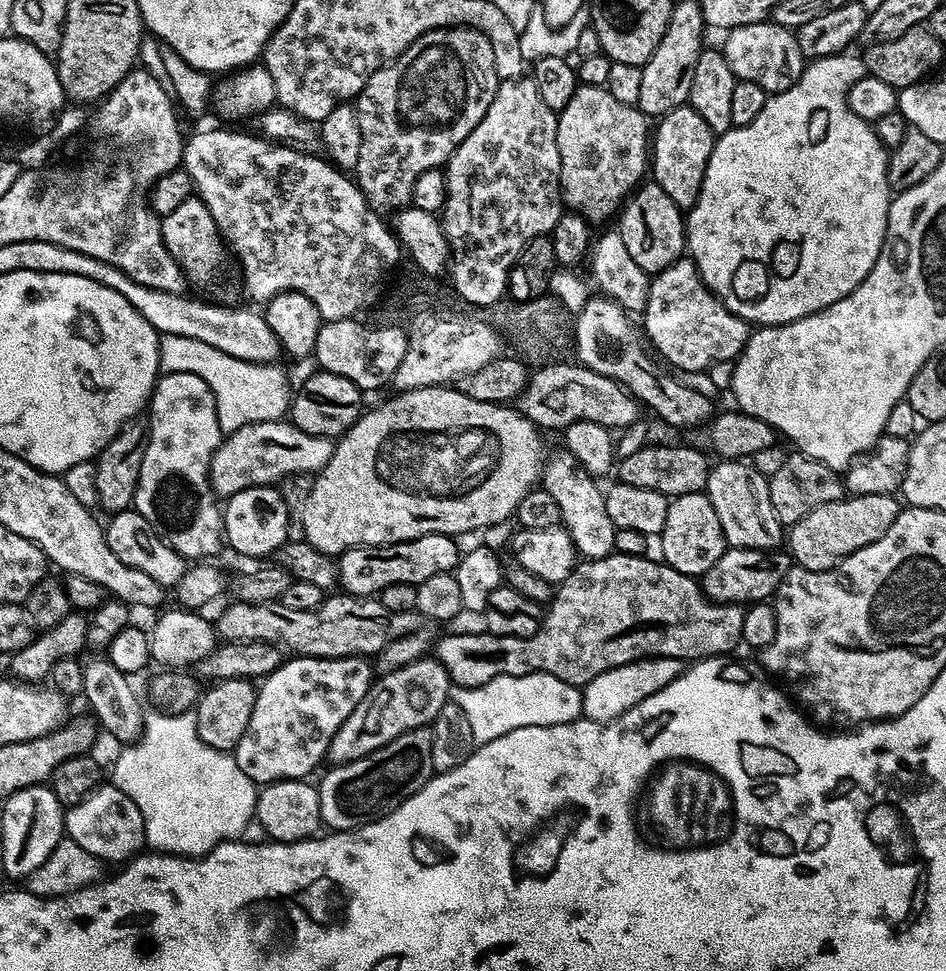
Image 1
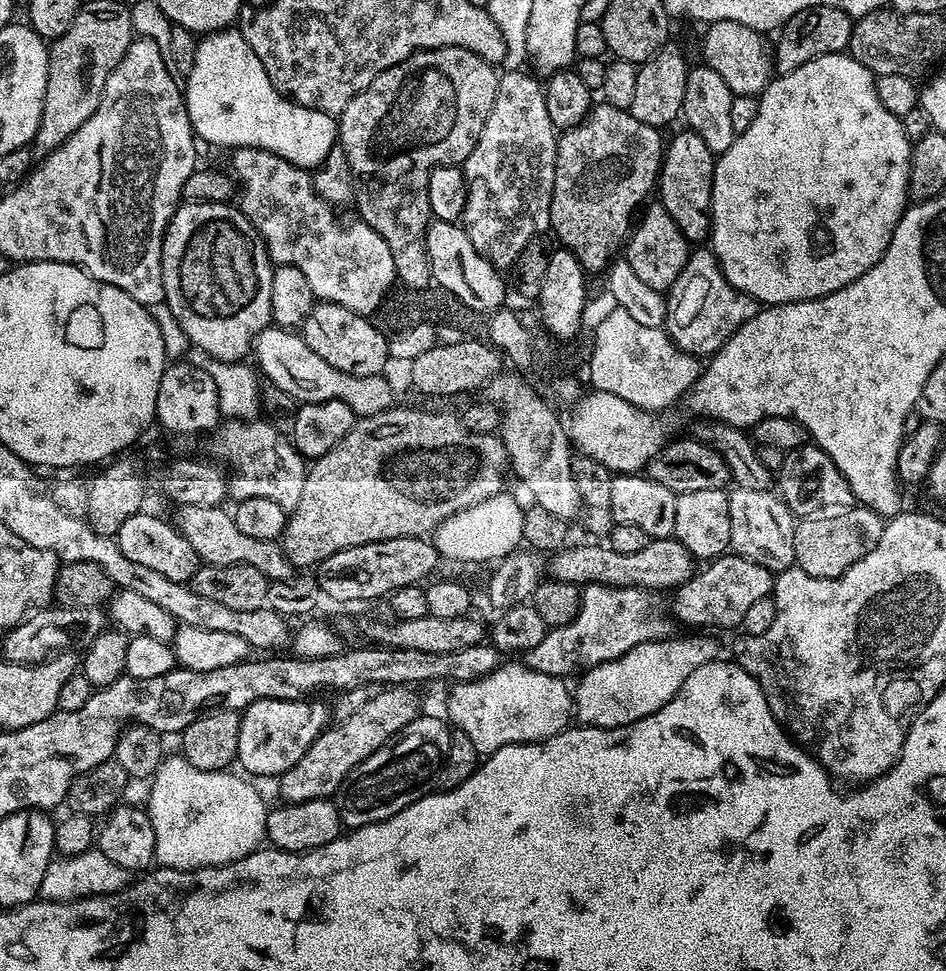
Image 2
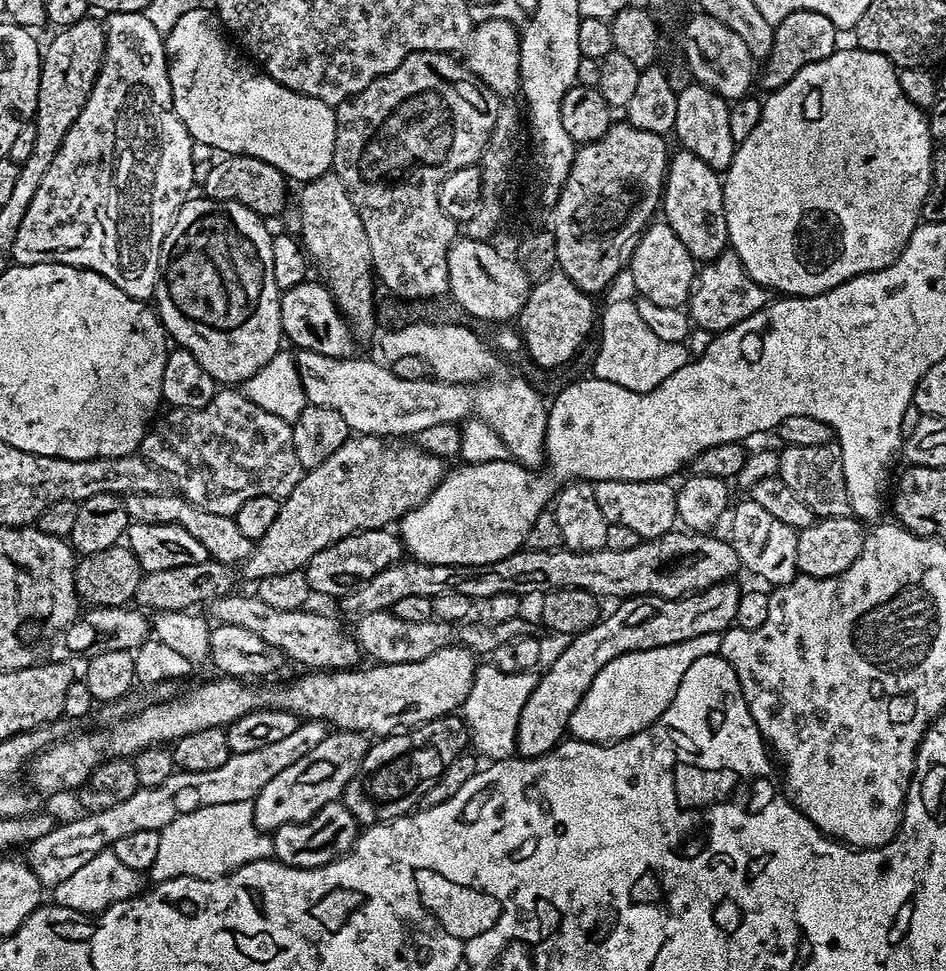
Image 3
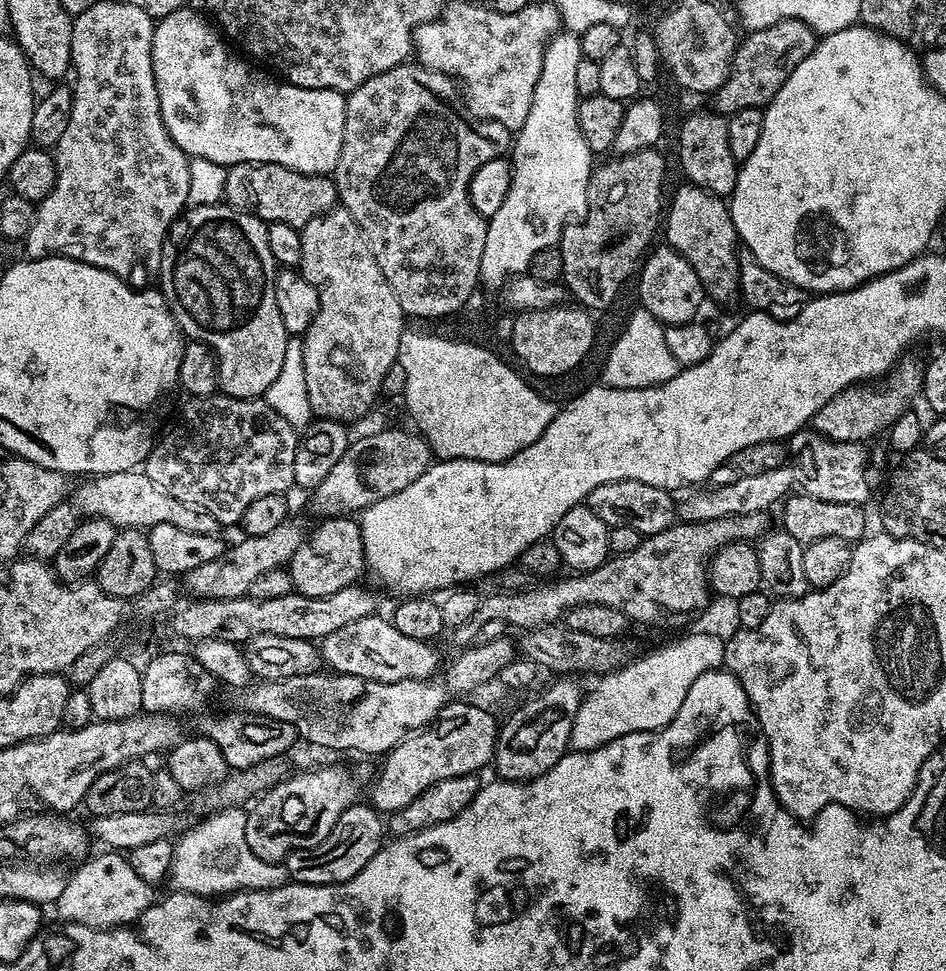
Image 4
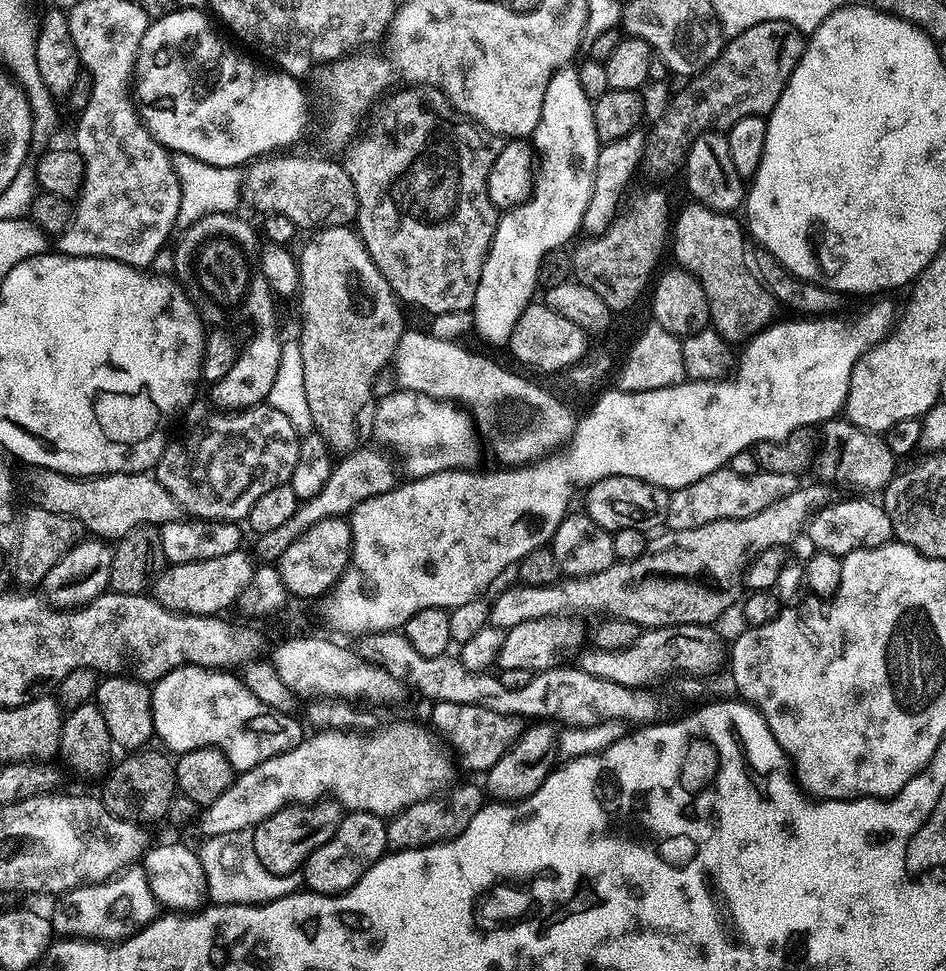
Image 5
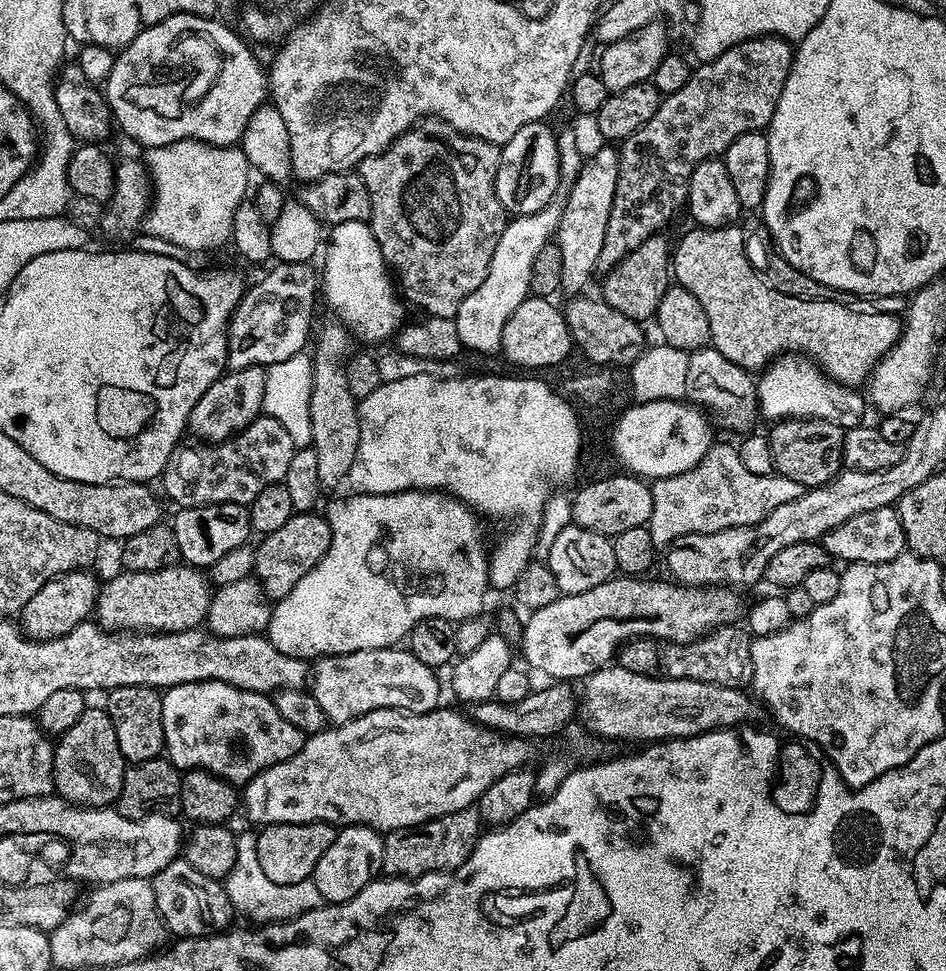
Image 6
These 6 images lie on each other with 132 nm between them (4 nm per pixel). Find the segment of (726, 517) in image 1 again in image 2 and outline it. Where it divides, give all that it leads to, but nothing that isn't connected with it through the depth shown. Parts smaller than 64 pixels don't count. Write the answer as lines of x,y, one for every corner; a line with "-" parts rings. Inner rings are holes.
733,487
728,492
728,501
730,502
730,548
735,555
746,558
750,562
758,562
758,566
766,566
766,570
770,570
773,574
785,572
795,565
794,530
798,520
775,491
763,492

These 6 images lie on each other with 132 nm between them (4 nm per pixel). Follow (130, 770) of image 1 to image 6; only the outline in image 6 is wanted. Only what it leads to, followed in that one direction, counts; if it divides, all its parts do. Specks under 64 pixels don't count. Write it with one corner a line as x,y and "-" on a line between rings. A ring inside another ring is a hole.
240,832
236,837
236,864
222,883
230,898
233,909
237,913
245,912
256,926
265,924
282,924
286,920
297,920
302,914
321,907
325,903
322,894
318,894
318,886
314,886
311,878
293,884
279,884
266,874
262,874
262,866
258,862
256,849
257,833

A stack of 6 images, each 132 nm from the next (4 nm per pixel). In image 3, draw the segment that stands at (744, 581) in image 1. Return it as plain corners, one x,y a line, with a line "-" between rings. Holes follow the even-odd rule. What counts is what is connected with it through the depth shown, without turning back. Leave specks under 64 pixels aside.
735,579
710,586
692,596
662,598
661,596
629,596
621,599
612,613
582,634
571,637
568,644
552,660
548,669
539,673
526,706
518,718
516,752
521,757
541,756
565,739
570,714
582,702
582,694
590,690
590,682
606,666
627,652
650,650
658,646
674,646
678,642
690,642
690,638
702,638
702,634
723,634
736,623
738,602
742,591

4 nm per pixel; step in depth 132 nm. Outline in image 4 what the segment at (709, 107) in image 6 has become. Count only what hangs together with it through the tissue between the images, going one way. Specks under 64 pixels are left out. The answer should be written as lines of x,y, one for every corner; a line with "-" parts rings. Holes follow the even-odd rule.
801,20
774,22
774,26
748,32
745,37
745,40
743,37
737,43
727,78
714,93
714,108
721,114
771,105
772,99
782,90
786,78
794,74
798,62
802,62
818,48
817,32

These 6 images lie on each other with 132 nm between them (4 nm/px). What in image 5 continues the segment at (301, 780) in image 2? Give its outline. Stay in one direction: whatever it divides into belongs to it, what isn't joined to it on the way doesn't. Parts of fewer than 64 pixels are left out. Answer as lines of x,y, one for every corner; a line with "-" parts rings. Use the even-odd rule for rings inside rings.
331,798
317,800
314,804
293,804
290,808
278,810
252,829
254,854
258,854
258,862
274,874
303,869
310,854
334,838
334,830
338,830
340,820
345,815
345,809

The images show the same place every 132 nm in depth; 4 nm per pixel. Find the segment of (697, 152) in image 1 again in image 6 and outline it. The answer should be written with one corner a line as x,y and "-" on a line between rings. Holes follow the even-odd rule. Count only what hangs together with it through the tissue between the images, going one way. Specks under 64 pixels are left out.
692,226
692,229
690,229
677,244
675,241
674,251
670,256
670,272
674,277
675,283
681,288
690,290
690,294
694,294
694,298
698,298
698,303
702,306
702,310
706,310
706,322
710,322
711,347
718,349
722,354
726,354
726,358
730,358
730,362
734,362
738,366
748,369
748,371
753,374
759,373
761,370
767,368
773,360
785,354
803,354
819,364
820,367
823,368
824,374
829,376
830,379
837,380
838,383
856,390
861,386
867,385
868,378
871,376
874,366
896,345
900,337
902,320
899,315
895,316
892,310
861,312
859,308
847,308
845,304
839,304
838,302
818,302
817,300
790,298
786,294
778,294
778,290
771,288
770,285
768,285
767,279
765,279
761,273
759,276
759,274
756,273
755,266
748,261
748,248
744,245
744,232
740,229
740,226
729,226
727,228
702,228

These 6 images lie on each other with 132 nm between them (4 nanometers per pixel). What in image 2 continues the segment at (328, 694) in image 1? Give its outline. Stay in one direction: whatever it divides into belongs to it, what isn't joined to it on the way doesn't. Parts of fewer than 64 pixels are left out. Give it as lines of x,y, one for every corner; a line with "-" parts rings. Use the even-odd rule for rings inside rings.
320,698
259,700
243,709
238,730
236,760
245,768
243,771
249,777
278,778
286,770
290,770
290,766
294,766
294,762
298,762
298,758
306,754
306,750
310,750
312,743
324,733
329,724
329,705
324,705

